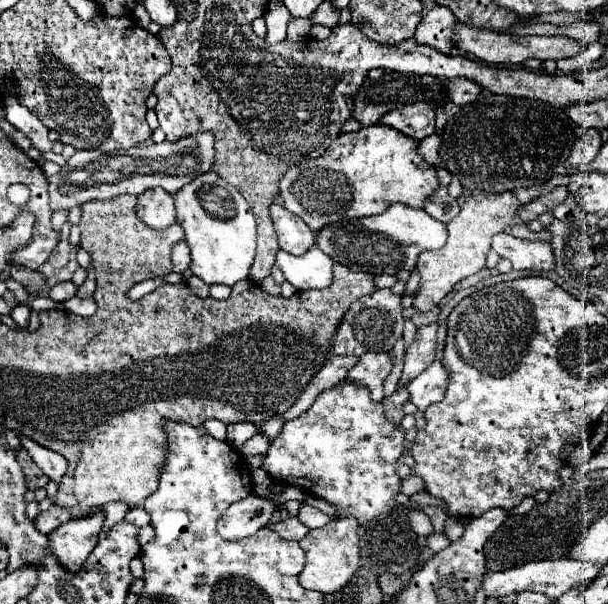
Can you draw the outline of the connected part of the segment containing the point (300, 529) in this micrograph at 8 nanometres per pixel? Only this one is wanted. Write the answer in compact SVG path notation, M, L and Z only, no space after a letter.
M287 517L287 519L279 521L279 523L269 522L266 527L277 531L283 539L293 539L293 541L301 541L309 531L303 523L297 521L297 517Z

